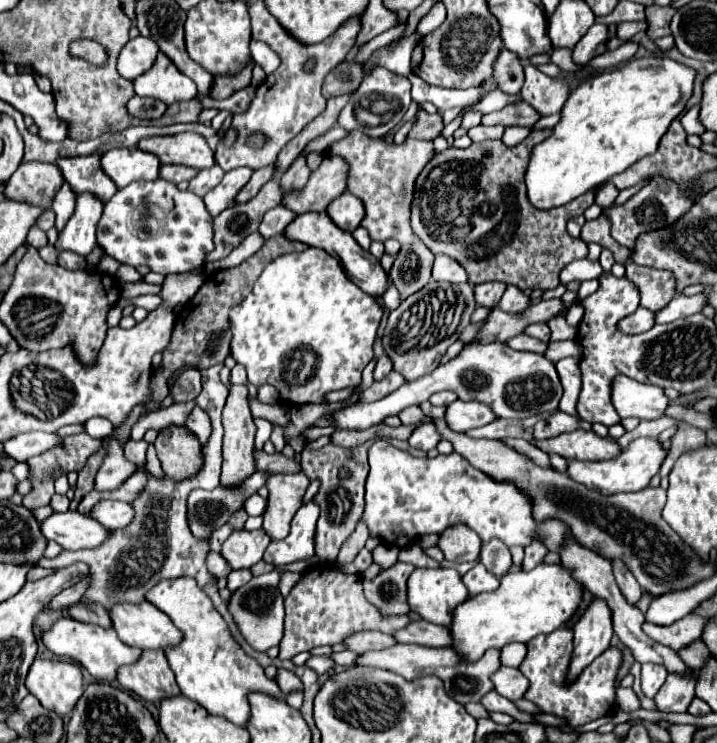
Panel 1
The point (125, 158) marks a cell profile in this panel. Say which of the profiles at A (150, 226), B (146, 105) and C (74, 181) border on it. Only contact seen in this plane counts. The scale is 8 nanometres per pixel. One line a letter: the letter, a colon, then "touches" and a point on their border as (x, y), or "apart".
A: touches (137, 180)
B: apart
C: touches (105, 174)

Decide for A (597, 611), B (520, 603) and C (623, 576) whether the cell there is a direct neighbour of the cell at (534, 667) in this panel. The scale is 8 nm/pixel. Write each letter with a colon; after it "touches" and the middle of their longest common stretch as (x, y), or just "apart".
A: touches (571, 656)
B: touches (547, 632)
C: apart

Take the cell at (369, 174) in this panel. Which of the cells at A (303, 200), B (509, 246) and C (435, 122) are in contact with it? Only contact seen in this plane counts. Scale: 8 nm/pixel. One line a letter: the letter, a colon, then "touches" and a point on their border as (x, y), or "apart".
A: touches (347, 163)
B: touches (413, 196)
C: touches (420, 139)

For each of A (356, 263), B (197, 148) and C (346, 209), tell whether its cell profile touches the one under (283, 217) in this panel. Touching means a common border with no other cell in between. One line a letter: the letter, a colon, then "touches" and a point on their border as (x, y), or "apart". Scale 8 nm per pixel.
A: touches (288, 223)
B: apart
C: apart

